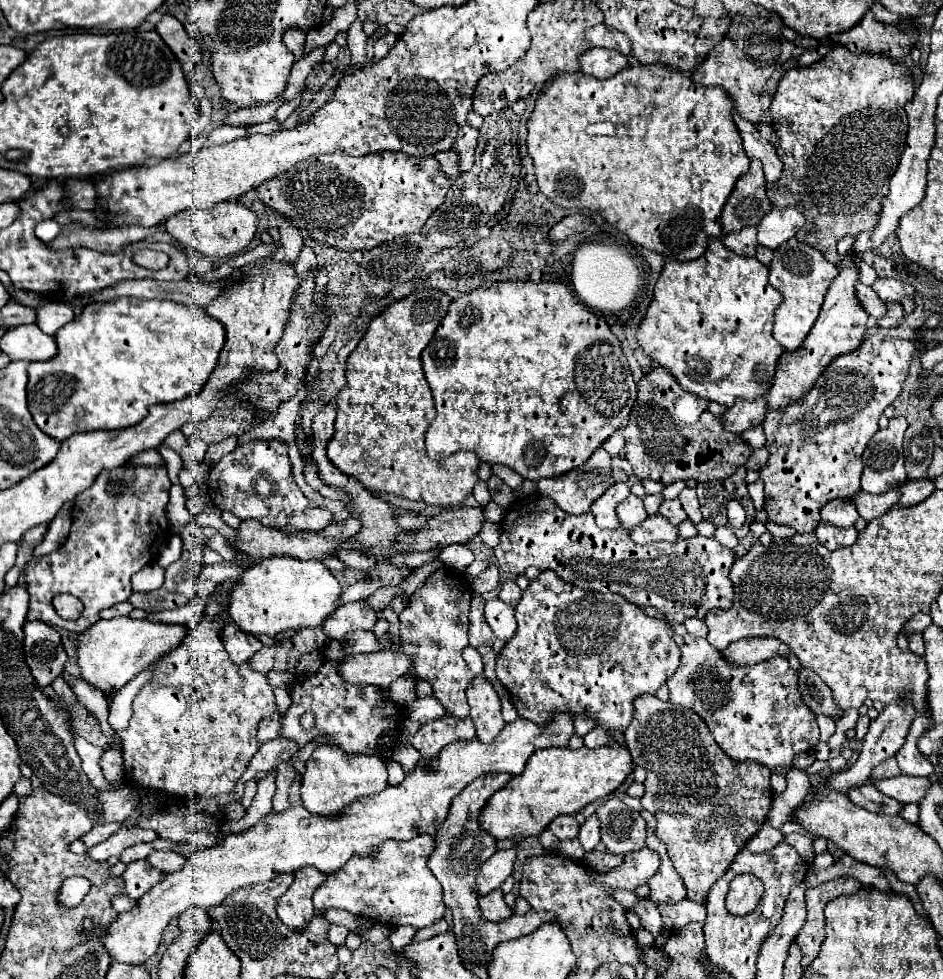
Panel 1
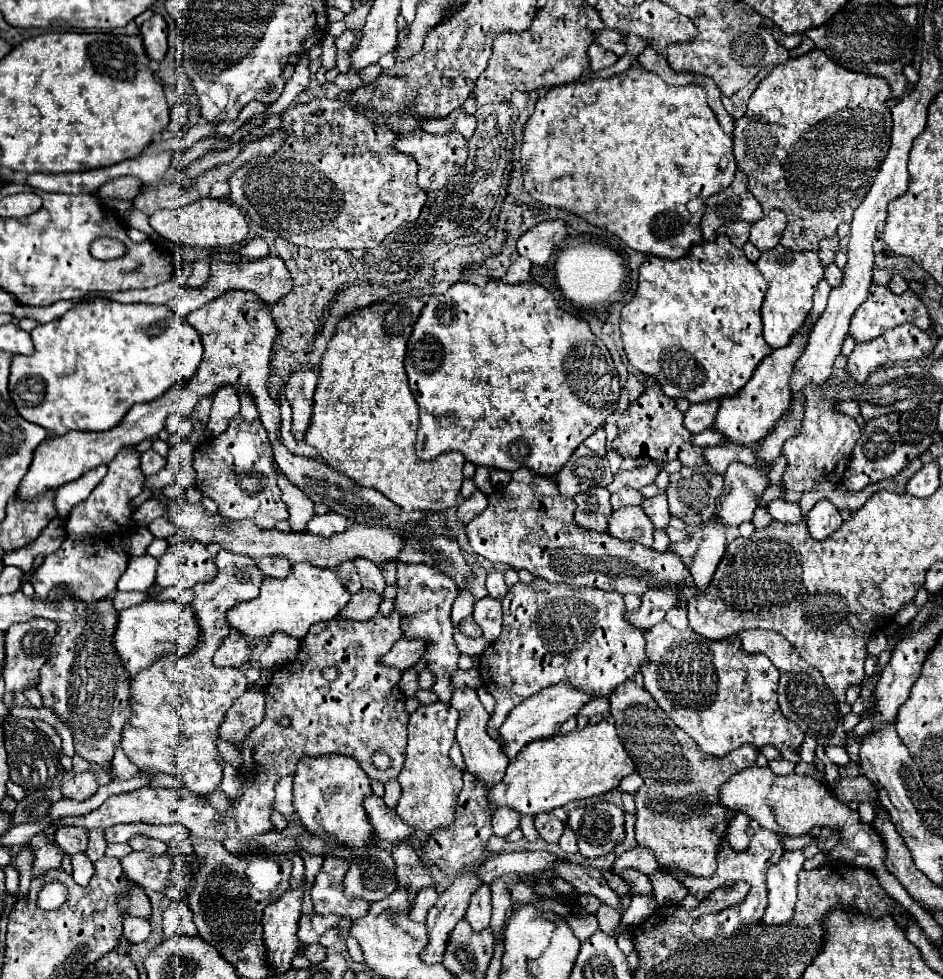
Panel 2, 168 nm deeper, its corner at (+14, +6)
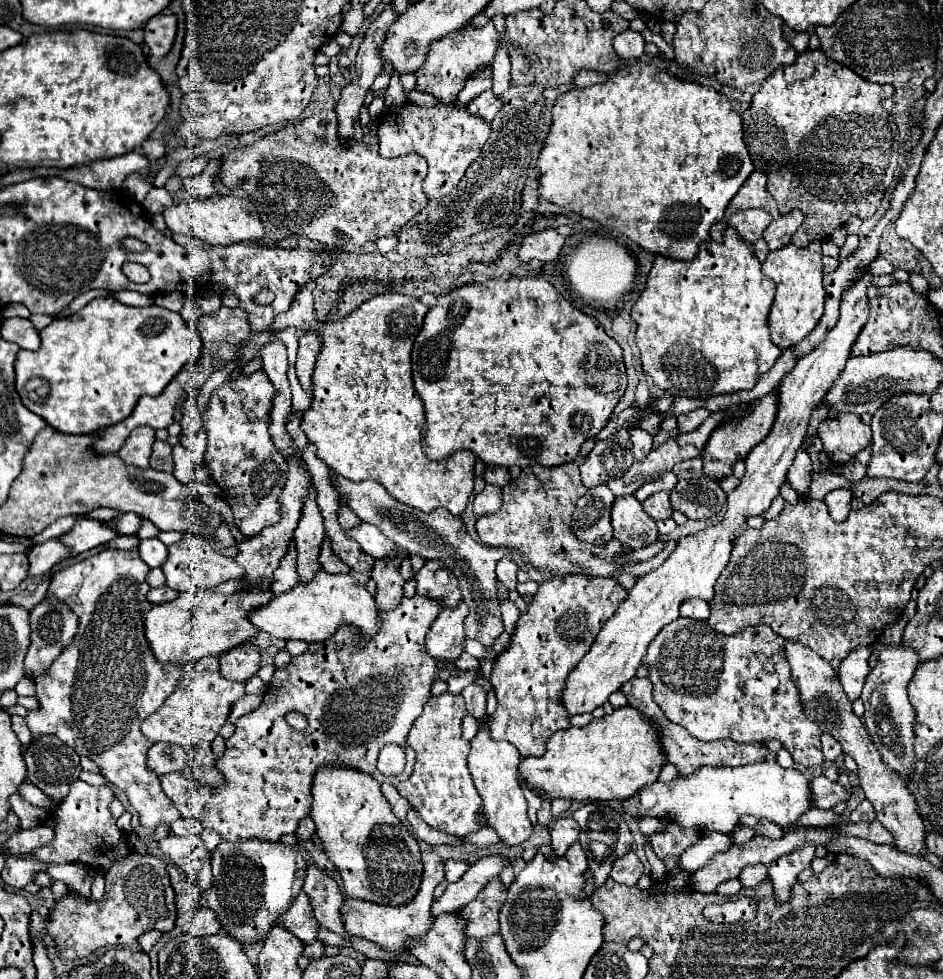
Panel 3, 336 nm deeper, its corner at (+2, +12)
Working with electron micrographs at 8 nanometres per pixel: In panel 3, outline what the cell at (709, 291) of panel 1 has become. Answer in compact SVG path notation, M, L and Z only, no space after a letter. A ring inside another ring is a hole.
M726 228L724 230L724 242L722 244L712 242L712 240L700 244L700 252L690 262L680 262L680 260L672 260L672 258L664 258L664 256L656 256L654 258L654 266L652 266L652 270L648 274L646 290L640 294L638 302L632 308L632 320L638 326L636 328L636 346L640 348L640 354L642 354L644 374L650 376L658 388L670 392L674 398L678 398L678 396L708 398L708 396L714 396L714 394L730 394L730 392L738 392L738 390L752 390L756 386L758 378L762 374L766 374L774 366L774 362L782 354L782 350L772 342L770 328L768 328L768 312L770 312L770 304L774 300L776 282L772 278L764 276L760 266L762 264L760 264L760 260L756 260L756 254L752 252L752 246L748 242L744 242L734 228Z

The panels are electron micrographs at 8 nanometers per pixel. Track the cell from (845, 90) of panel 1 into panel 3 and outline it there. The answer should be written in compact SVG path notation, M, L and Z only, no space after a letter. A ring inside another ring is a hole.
M806 50L802 54L798 54L796 62L790 64L790 66L780 66L764 84L762 88L754 94L752 98L752 104L750 108L742 114L742 126L744 126L744 142L746 142L746 148L750 152L750 158L754 162L754 166L758 170L764 170L766 176L768 176L768 192L772 194L772 198L776 200L778 204L778 210L780 212L788 212L792 208L798 208L804 212L804 222L802 226L796 230L796 234L792 236L792 244L798 246L798 248L804 248L808 246L810 242L814 240L826 240L834 228L840 228L846 224L846 220L850 216L860 216L862 220L864 218L872 218L878 210L878 206L882 204L884 200L884 194L886 190L890 190L892 186L892 180L894 180L894 174L896 174L896 168L898 168L898 156L900 156L900 134L898 134L898 126L896 126L896 120L894 116L890 116L888 112L882 110L882 100L884 98L890 98L894 94L894 88L890 84L874 84L874 82L868 82L864 80L862 76L858 76L856 72L852 72L850 68L846 68L844 64L840 62L834 62L832 58L828 58L824 52L820 50Z

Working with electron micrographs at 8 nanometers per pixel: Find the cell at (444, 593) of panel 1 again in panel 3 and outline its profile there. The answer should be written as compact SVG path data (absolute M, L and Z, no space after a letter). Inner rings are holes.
M436 560L426 562L416 574L416 592L434 598L444 608L456 608L462 600L458 580Z

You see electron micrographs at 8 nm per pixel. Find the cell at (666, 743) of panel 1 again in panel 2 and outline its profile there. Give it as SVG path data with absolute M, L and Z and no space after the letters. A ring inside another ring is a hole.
M636 682L616 686L610 704L618 736L628 756L632 756L636 772L644 778L644 786L634 794L636 842L650 848L660 866L678 866L684 872L704 878L712 876L716 872L718 844L734 816L720 806L716 792L732 774L754 766L758 750L754 746L740 746L722 758L704 754L684 730L672 724L672 718L662 712L652 696Z

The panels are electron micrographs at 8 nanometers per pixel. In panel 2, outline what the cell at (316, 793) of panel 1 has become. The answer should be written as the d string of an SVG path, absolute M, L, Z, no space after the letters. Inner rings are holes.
M326 754L320 758L302 758L298 762L294 776L294 808L302 826L322 840L334 840L352 850L352 864L344 880L344 894L348 894L348 898L376 902L392 894L398 888L398 882L392 850L380 846L382 842L376 840L364 810L364 798L370 794L370 778L358 762L354 762L354 758Z

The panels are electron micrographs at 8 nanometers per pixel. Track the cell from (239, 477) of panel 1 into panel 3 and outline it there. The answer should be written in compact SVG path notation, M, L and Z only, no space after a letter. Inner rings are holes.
M256 370L252 376L238 376L236 380L226 382L218 390L214 390L208 410L202 414L204 428L208 434L208 448L204 454L204 466L210 470L214 482L222 488L226 502L232 506L234 522L244 536L254 536L262 528L276 524L280 516L278 496L286 484L284 458L276 452L270 436L268 436L268 412L272 408L272 396L276 394L264 370Z

